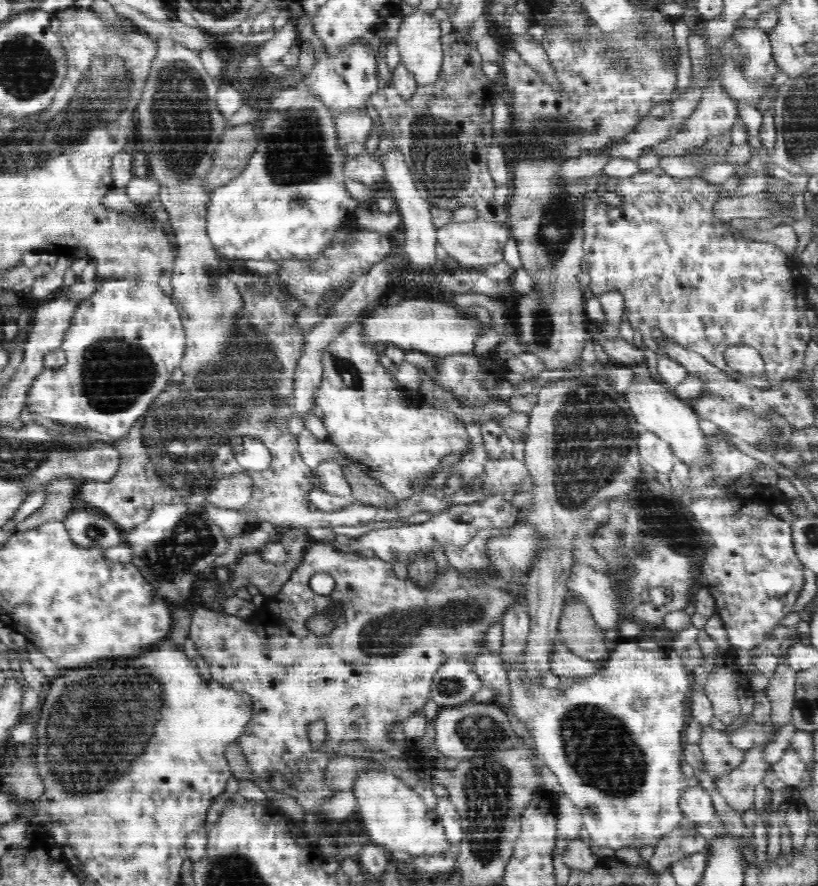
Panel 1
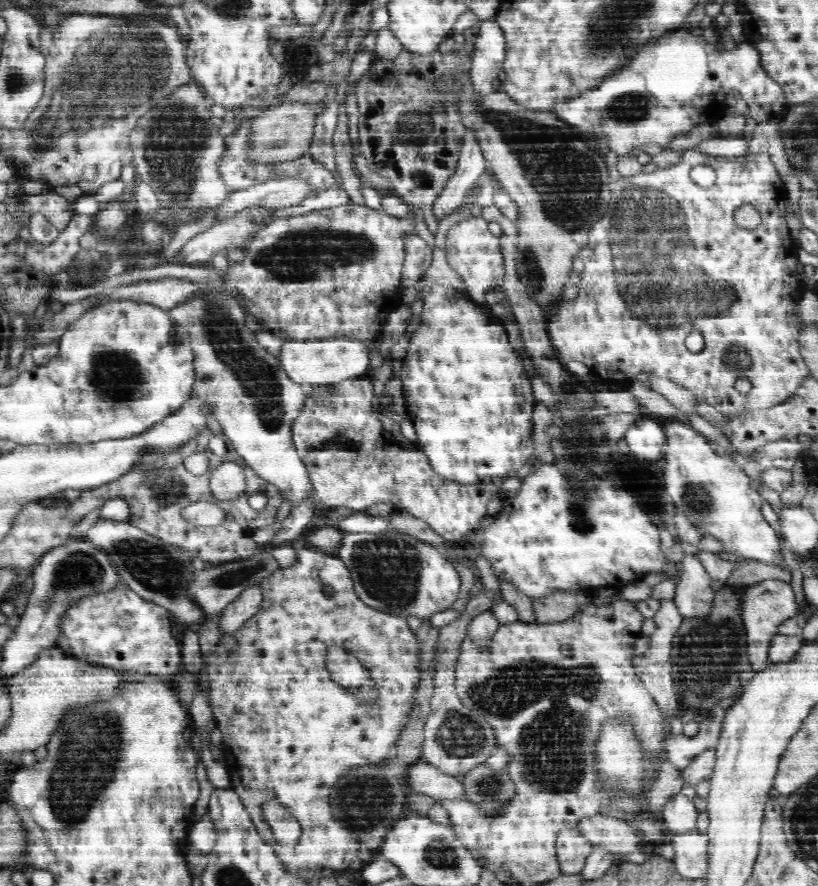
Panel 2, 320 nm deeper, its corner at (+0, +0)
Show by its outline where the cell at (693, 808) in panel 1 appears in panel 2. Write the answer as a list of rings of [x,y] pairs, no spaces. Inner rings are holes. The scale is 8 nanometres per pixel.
[[[678,793],[664,805],[660,814],[669,835],[696,830],[699,813],[692,798]]]

